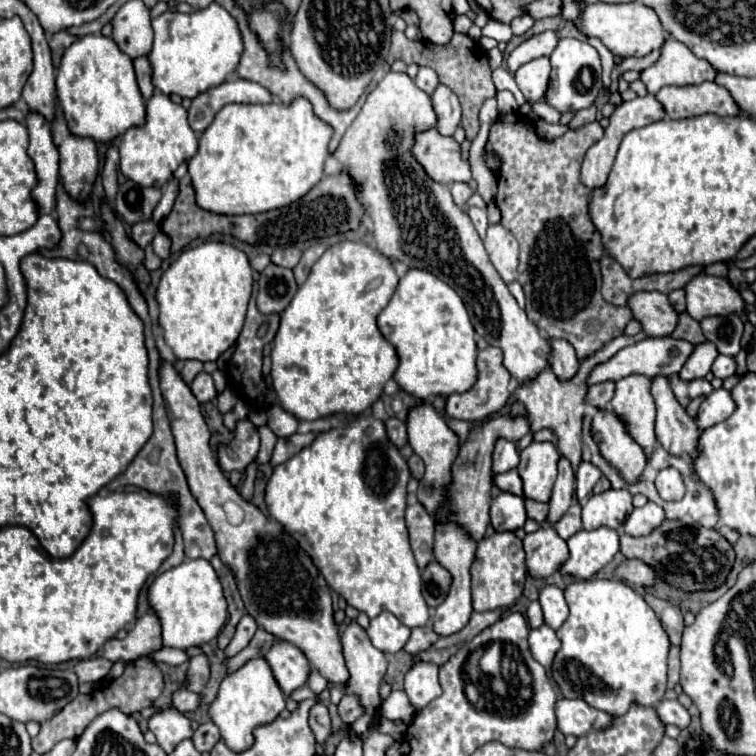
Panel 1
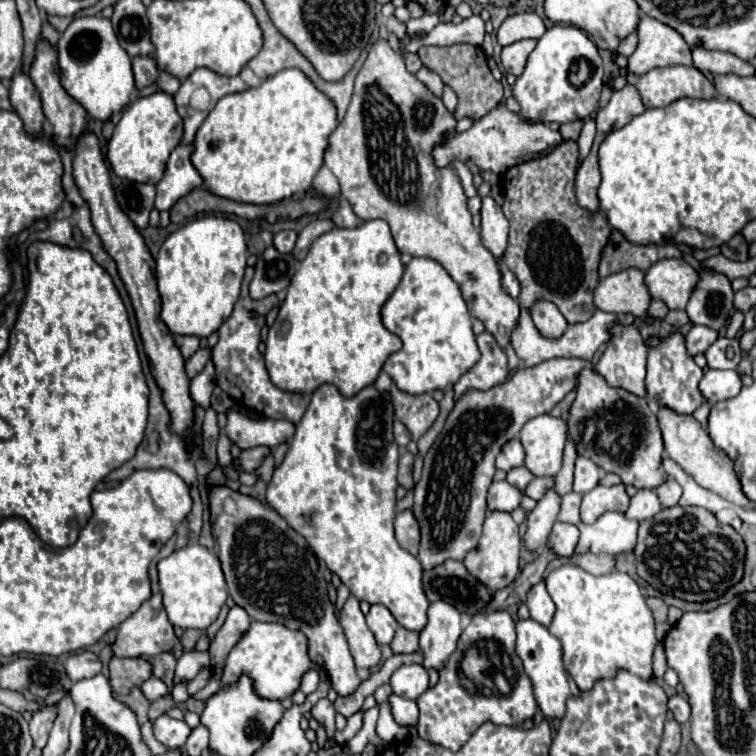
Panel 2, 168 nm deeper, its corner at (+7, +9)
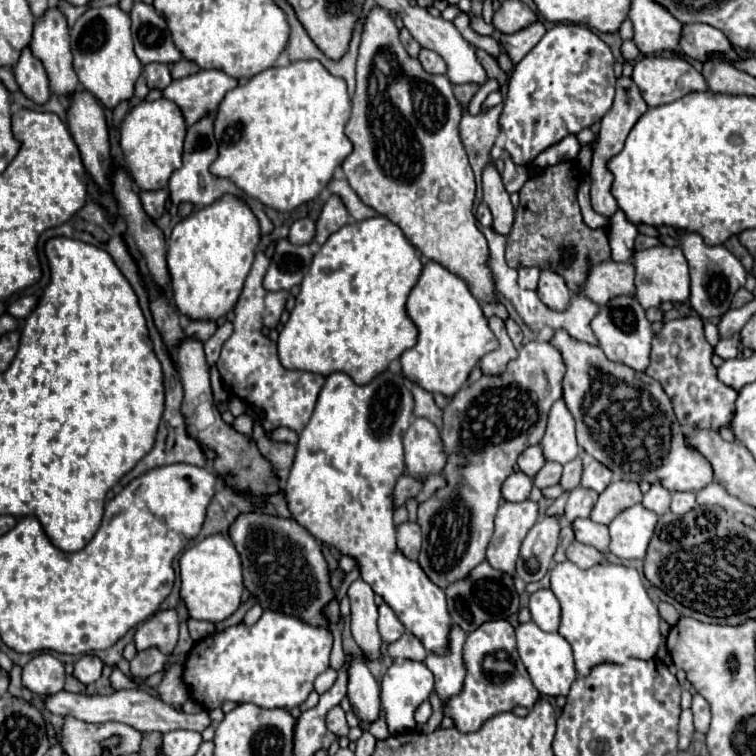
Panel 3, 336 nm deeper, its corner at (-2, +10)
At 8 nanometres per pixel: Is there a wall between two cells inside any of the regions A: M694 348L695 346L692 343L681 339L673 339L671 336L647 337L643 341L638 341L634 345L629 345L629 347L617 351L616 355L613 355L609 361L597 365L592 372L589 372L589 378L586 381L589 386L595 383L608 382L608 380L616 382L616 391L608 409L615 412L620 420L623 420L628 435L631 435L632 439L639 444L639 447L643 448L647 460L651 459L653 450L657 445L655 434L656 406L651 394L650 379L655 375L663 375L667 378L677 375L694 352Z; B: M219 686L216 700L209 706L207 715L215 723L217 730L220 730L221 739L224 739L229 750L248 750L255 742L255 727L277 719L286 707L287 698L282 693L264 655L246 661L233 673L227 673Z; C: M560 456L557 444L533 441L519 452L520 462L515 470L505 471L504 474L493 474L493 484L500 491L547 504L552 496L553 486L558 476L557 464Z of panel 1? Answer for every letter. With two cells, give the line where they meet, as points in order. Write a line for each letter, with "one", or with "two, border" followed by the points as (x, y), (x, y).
A: two, border (651, 377), (639, 373), (630, 374), (615, 381)
B: one
C: two, border (516, 469), (517, 474), (521, 478), (523, 495)

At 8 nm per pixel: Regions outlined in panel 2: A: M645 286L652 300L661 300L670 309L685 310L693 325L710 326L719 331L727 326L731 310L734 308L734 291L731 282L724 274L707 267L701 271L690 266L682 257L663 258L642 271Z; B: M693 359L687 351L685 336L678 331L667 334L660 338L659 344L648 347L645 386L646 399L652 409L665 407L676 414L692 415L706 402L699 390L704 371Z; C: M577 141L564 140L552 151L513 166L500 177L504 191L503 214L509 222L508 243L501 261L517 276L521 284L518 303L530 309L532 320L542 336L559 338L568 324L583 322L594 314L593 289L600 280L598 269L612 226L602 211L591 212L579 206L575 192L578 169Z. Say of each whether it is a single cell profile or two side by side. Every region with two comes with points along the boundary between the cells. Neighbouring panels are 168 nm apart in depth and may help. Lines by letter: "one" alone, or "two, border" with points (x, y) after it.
A: two, border (699, 271), (698, 280), (688, 297), (685, 309)
B: one
C: two, border (530, 308), (540, 298), (544, 298), (551, 301), (557, 307), (568, 323)

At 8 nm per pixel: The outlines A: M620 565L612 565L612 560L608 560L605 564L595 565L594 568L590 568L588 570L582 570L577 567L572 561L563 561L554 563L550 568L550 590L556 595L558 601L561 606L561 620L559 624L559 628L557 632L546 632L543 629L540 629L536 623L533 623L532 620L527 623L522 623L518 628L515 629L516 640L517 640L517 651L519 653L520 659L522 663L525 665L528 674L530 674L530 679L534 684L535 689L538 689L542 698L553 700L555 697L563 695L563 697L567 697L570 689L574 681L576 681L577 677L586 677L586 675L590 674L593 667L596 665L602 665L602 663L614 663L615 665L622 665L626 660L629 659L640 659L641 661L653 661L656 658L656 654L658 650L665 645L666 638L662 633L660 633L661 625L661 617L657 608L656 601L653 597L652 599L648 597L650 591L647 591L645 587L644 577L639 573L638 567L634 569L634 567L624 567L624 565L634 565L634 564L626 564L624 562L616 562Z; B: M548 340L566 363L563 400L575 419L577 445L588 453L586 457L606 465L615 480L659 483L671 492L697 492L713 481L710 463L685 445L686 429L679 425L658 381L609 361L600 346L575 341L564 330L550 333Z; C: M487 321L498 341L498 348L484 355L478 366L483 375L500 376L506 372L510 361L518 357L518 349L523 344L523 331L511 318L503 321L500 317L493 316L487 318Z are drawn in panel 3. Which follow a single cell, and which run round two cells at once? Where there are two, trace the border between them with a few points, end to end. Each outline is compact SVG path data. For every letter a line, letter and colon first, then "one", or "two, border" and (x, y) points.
A: two, border (557, 632), (570, 646), (573, 663), (578, 675)
B: one
C: two, border (505, 321), (504, 326), (507, 335), (518, 348)

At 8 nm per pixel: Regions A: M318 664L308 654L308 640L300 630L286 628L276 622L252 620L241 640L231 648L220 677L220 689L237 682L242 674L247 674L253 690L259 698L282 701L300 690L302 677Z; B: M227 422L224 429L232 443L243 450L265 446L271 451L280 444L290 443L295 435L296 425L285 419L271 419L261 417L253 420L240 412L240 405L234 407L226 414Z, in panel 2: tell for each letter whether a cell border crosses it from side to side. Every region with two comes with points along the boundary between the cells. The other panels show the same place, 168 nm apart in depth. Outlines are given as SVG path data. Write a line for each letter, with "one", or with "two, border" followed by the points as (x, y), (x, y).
A: one
B: one

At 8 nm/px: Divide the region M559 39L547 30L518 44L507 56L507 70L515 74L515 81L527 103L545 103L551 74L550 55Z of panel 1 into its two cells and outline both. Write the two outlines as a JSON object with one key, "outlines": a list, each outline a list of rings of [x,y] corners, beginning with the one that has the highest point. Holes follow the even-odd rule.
{"outlines":[[[[549,30],[529,37],[508,54],[507,70],[514,73],[521,65],[528,63],[529,60],[540,59],[540,57],[550,58],[558,41],[556,33]]],[[[548,57],[529,60],[514,72],[515,81],[527,103],[545,103],[551,64]]]]}

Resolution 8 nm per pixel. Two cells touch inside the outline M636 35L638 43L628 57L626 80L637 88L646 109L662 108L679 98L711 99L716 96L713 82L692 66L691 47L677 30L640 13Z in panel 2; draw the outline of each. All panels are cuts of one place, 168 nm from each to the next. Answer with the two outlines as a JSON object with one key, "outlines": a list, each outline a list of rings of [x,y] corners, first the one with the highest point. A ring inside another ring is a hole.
{"outlines":[[[[640,13],[636,35],[637,47],[628,57],[626,67],[633,74],[665,66],[692,65],[691,47],[671,26]]],[[[692,65],[652,68],[641,75],[627,71],[626,80],[637,88],[646,109],[662,108],[679,98],[711,99],[716,96],[713,82]]]]}

